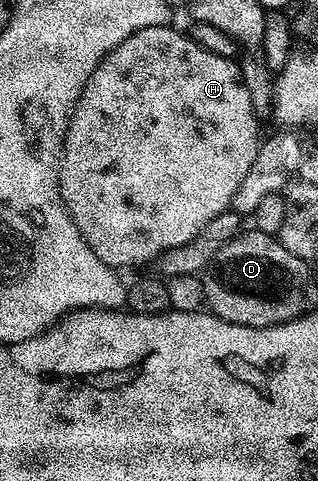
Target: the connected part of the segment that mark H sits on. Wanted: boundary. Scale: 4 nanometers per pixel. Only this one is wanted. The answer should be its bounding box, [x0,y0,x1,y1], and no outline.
[60,24,262,270]

